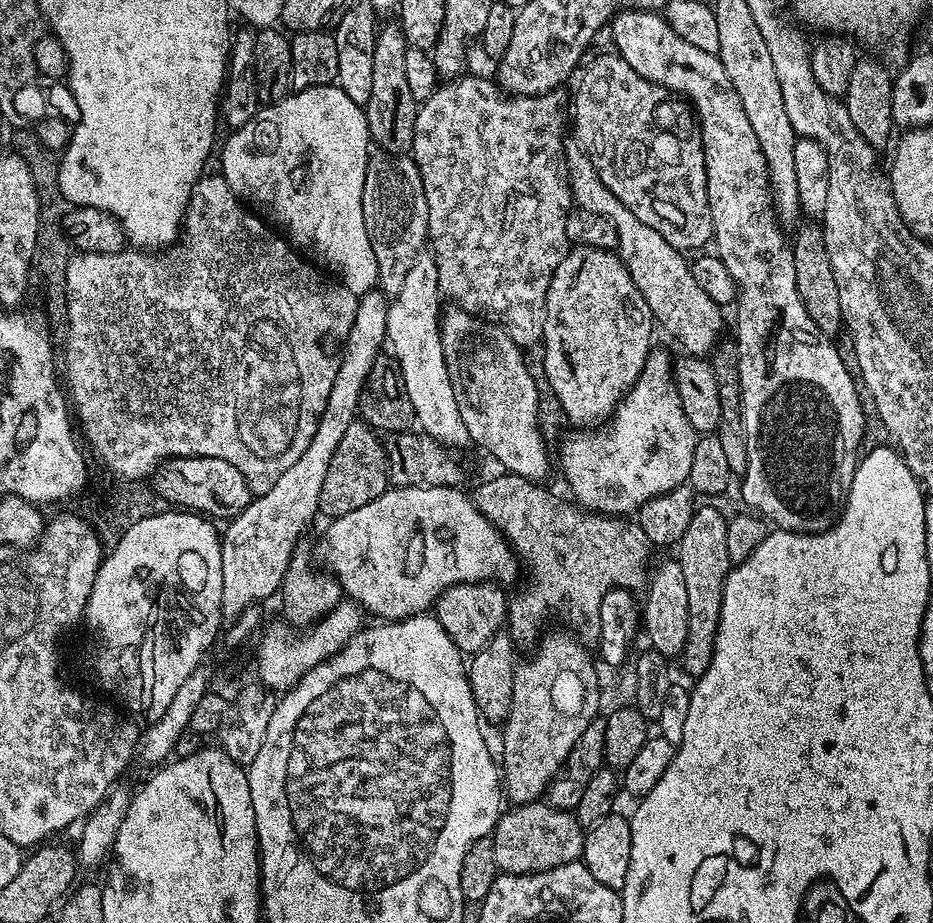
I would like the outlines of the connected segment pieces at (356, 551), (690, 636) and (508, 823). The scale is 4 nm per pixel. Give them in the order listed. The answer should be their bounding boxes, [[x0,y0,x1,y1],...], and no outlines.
[[324,486,518,622],[678,507,734,678],[490,802,585,876]]

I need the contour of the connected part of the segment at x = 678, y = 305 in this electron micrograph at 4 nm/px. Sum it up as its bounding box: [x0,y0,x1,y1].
[566,142,724,358]

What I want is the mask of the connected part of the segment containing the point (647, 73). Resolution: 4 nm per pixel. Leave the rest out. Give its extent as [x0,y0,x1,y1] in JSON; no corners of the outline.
[610,8,864,532]

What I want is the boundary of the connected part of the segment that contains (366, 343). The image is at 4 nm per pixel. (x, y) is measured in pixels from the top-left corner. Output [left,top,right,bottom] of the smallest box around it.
[220,290,389,621]

